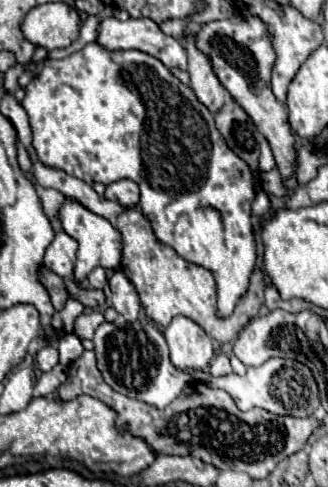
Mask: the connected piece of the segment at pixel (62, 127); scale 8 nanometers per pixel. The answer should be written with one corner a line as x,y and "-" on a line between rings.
89,43
85,45
81,51
71,53
65,59
47,59
41,73
25,87
25,99
23,99
23,109
29,115
29,125
33,131
33,147
37,151
39,161
43,161
49,167
57,167
63,169
65,173
83,179
87,183
103,183
109,185
113,181
119,179
131,179
139,185
141,189
141,209
143,215
151,221
151,227
157,235
157,239
169,247
173,247
177,251
179,257
183,257
189,263
195,263
199,267
205,267
213,273
215,283
217,283
217,315
221,319
229,317
237,303
245,297
247,289
249,289
249,279
253,275
255,267
255,237
253,237
253,225
251,225
251,201
255,197
255,187
257,187
257,179
255,173
245,165
245,161
241,161
223,141
221,133
215,127
213,115
205,109
205,105
201,105
193,93
191,87
183,85
175,75
171,75
171,71
155,57
143,53
143,51
107,51
97,43

